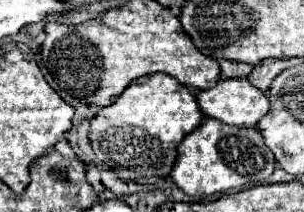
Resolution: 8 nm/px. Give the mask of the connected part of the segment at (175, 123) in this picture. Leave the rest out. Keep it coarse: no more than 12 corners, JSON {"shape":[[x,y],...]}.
{"shape":[[145,75],[89,129],[121,181],[157,183],[201,125],[191,91]]}

